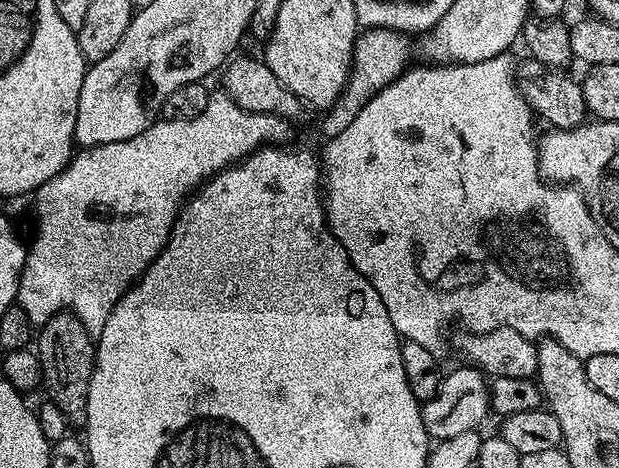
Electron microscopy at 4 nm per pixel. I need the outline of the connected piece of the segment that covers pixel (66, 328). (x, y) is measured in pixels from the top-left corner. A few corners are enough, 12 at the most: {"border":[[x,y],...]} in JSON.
{"border":[[70,312],[38,327],[46,397],[87,421],[96,339]]}

